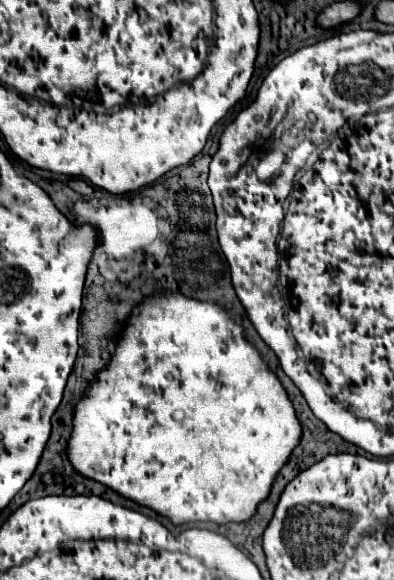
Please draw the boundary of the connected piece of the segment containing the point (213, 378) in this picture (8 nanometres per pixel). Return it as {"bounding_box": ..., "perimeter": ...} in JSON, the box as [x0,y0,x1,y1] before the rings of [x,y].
{"bounding_box":[68,294,300,524],"perimeter":[[[166,294],[166,296],[154,296],[152,300],[144,300],[128,320],[126,330],[122,332],[116,352],[112,354],[112,362],[106,366],[106,370],[98,372],[96,382],[86,390],[86,396],[78,402],[76,414],[74,414],[74,430],[68,440],[68,458],[72,466],[86,478],[92,478],[96,482],[102,482],[104,486],[116,490],[118,494],[132,498],[138,504],[144,504],[158,514],[168,516],[174,524],[182,522],[246,522],[256,512],[256,506],[268,496],[270,486],[282,468],[282,464],[288,460],[290,452],[300,440],[300,422],[296,420],[292,402],[288,400],[286,390],[282,388],[276,374],[272,374],[258,354],[258,350],[244,340],[242,326],[234,324],[226,312],[208,302],[190,300],[182,294]]]}

